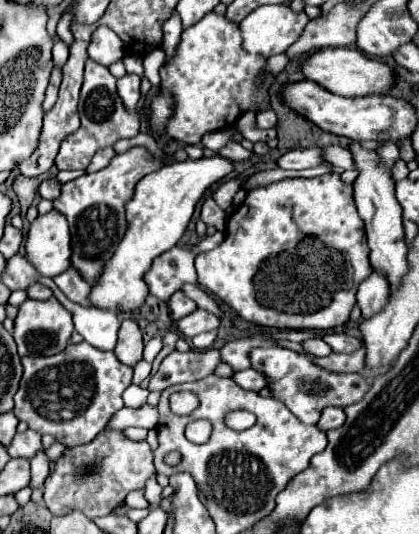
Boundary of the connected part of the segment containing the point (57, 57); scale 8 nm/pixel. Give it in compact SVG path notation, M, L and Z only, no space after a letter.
M55 36L55 46L53 46L53 62L61 68L65 62L67 62L67 54L69 54L69 46L59 38Z

